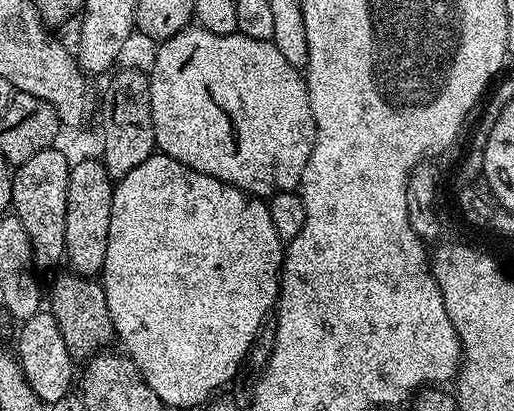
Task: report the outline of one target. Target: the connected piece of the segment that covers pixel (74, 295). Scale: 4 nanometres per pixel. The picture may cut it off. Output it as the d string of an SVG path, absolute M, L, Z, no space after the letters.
M64 271L52 283L51 293L49 289L49 312L57 319L61 339L65 339L65 347L69 347L72 362L86 362L88 357L106 350L110 346L107 344L116 340L105 291L102 284L94 277L83 277L80 273Z

